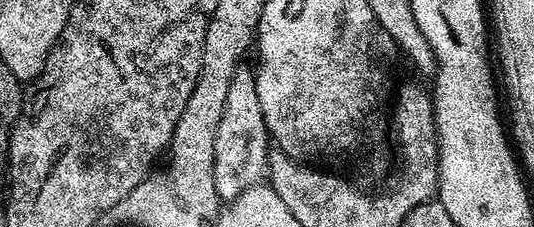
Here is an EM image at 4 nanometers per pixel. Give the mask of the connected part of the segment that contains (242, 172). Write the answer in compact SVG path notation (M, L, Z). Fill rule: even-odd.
M241 63L233 73L228 86L227 99L224 100L223 115L220 116L219 127L216 128L213 148L213 179L221 201L229 202L240 192L250 186L257 185L265 175L269 151L270 137L266 121L263 120L263 109L260 106L259 93L256 92L255 71Z

